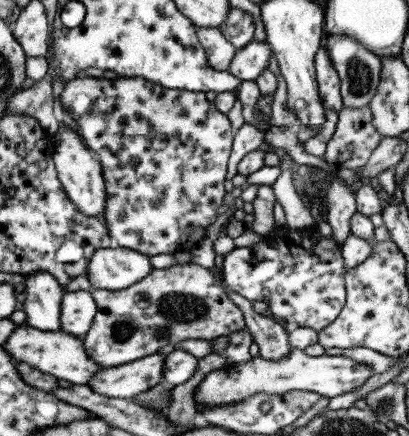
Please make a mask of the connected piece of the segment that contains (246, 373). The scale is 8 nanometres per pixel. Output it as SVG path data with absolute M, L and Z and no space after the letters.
M291 348L285 357L269 361L261 356L252 357L249 362L233 363L230 367L216 369L207 373L203 381L195 388L193 399L195 409L203 406L218 406L238 402L253 394L280 394L289 390L307 390L322 397L337 397L349 393L363 385L372 375L372 367L356 362L344 355L309 356L303 350Z

